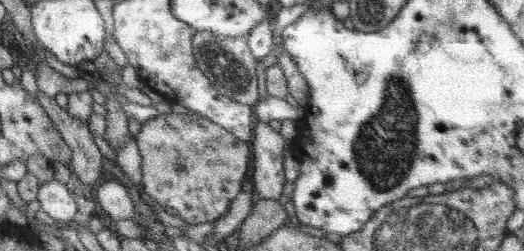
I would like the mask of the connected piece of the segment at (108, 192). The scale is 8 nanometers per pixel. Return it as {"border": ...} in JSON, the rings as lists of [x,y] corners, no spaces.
{"border":[[[115,178],[101,183],[97,188],[96,201],[101,204],[101,216],[108,224],[119,220],[131,220],[135,216],[135,206],[127,188]]]}

